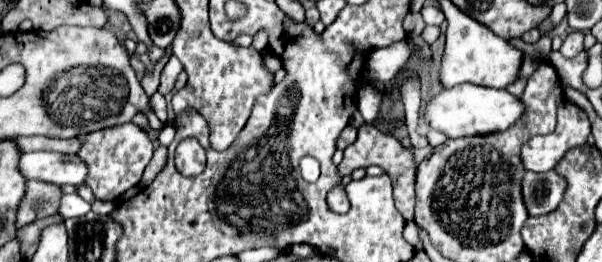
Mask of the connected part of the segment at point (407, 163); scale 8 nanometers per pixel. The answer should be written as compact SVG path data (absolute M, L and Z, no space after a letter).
M366 123L366 125L362 125L358 129L356 143L352 143L344 151L344 159L338 165L338 175L346 177L354 169L368 167L368 165L378 165L378 167L382 167L390 175L392 185L394 185L394 203L396 203L396 209L402 213L402 217L406 221L414 221L414 203L416 203L416 191L414 189L416 189L416 173L418 173L418 163L414 161L414 151L408 149L408 147L404 147L404 145L400 145L400 141L396 141L394 137L380 133L374 125Z

